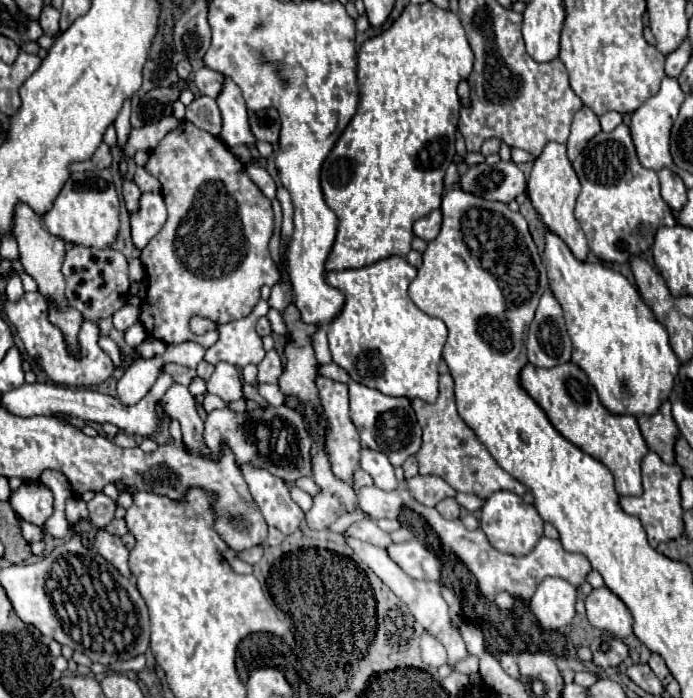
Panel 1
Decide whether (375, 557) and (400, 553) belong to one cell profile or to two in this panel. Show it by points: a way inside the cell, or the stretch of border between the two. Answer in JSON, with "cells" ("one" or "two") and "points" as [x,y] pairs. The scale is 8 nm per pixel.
{"cells":"two","points":[[386,549],[389,558],[409,576],[417,580],[441,580]]}

